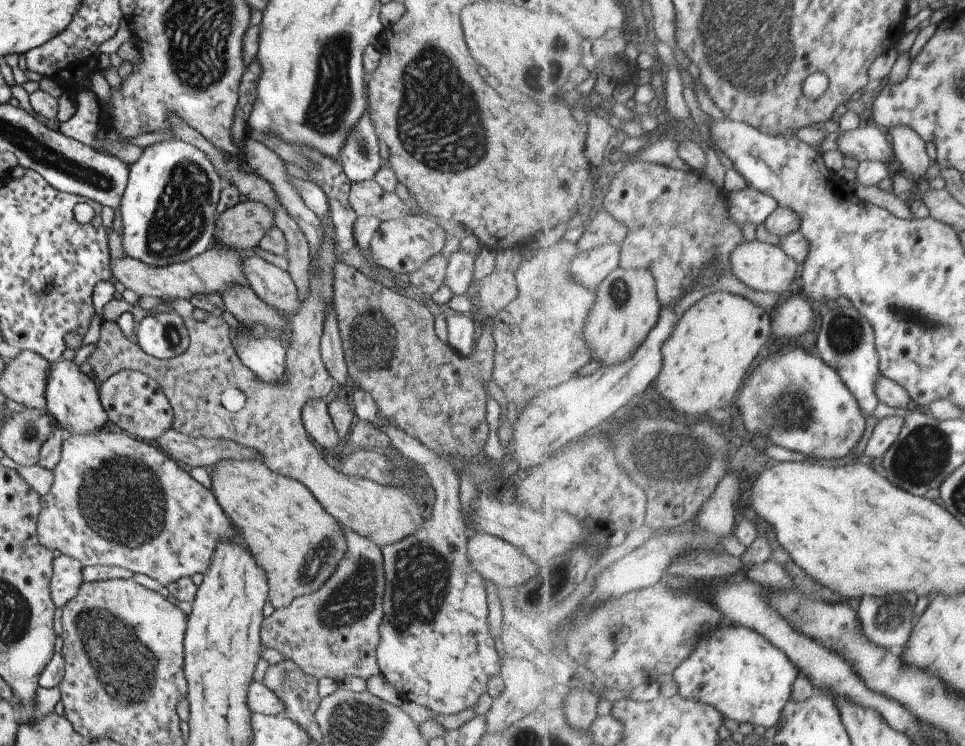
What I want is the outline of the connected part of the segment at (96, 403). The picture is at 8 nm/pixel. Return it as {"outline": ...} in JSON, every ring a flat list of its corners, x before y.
{"outline":[[57,360,49,364,47,382,45,382,45,409,55,424,59,424,69,434,87,434,98,432,105,426,108,418,101,407,97,388,92,378,79,371,78,362]]}

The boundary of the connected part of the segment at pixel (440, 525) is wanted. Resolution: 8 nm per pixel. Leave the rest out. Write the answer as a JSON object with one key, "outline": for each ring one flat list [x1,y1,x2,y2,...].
{"outline":[[350,388,346,395,355,420,377,424,377,428,389,438,390,446,412,466,419,466,429,479,434,501,431,517,421,522,417,532,381,547,383,564,383,597,381,622,377,626,379,643,376,648,376,664,380,676,391,684,401,700,425,707,435,714,454,715,475,706,477,698,486,692,488,680,500,672,503,666,495,651,494,636,487,625,487,602,482,576,469,564,465,546,467,528,463,524,459,507,456,467,458,463,447,454,435,454,405,434,401,428,387,424,379,418,373,398,361,390]]}

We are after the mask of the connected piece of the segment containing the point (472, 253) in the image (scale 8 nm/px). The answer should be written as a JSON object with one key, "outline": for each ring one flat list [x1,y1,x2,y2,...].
{"outline":[[472,242,465,243,457,252,450,254,445,268,443,285,448,287,451,296,463,295,470,284,473,274,473,261,479,253,479,246]]}

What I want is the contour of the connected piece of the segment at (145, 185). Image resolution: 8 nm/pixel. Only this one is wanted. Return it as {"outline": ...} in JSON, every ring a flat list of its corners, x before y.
{"outline":[[180,139,161,140,143,148,141,156,128,166,128,178,119,200,122,225,121,252,155,268,183,262,202,254,212,246,217,200,226,182,217,175,207,156]]}

